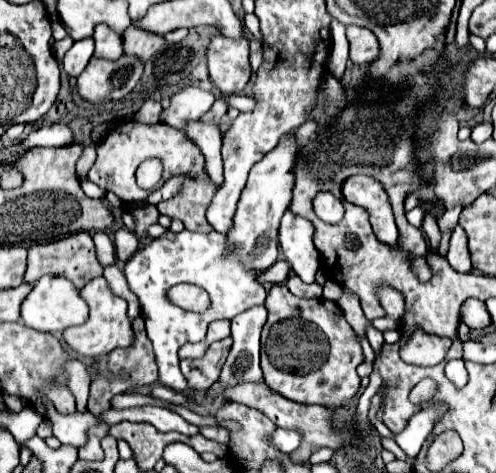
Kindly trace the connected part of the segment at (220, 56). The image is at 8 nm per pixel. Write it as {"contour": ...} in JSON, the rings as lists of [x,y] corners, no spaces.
{"contour":[[[213,36],[205,56],[211,82],[223,94],[243,92],[251,78],[249,44],[245,38],[229,40],[225,36]]]}

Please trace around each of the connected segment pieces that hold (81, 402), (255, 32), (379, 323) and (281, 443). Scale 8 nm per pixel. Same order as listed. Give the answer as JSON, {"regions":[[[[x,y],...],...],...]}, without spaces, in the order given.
{"regions":[[[[69,360],[65,366],[69,374],[69,388],[77,398],[77,410],[85,412],[87,410],[87,400],[89,400],[89,374],[83,362],[79,360]]],[[[246,13],[243,18],[244,26],[249,30],[251,36],[255,36],[259,41],[262,41],[262,35],[259,27],[259,20],[254,13]]],[[[379,288],[377,294],[379,294],[379,300],[381,300],[381,306],[385,308],[386,315],[373,320],[372,325],[381,332],[397,330],[405,314],[403,296],[393,288]]],[[[277,428],[269,436],[269,444],[273,448],[277,448],[279,452],[283,452],[283,454],[291,454],[293,450],[297,450],[299,442],[301,442],[301,436],[297,434],[297,430],[281,430],[281,428]]]]}

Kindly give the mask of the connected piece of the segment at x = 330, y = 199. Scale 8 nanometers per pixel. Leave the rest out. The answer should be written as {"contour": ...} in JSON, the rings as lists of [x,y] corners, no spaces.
{"contour":[[[320,191],[313,200],[315,214],[323,222],[339,222],[344,216],[344,207],[338,198],[327,191]]]}

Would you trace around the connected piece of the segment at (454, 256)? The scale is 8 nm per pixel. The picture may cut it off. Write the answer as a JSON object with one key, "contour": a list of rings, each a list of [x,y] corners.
{"contour":[[[457,226],[451,234],[447,262],[461,274],[467,274],[473,270],[471,260],[469,260],[469,250],[467,250],[467,236],[465,236],[465,230],[461,226]]]}

